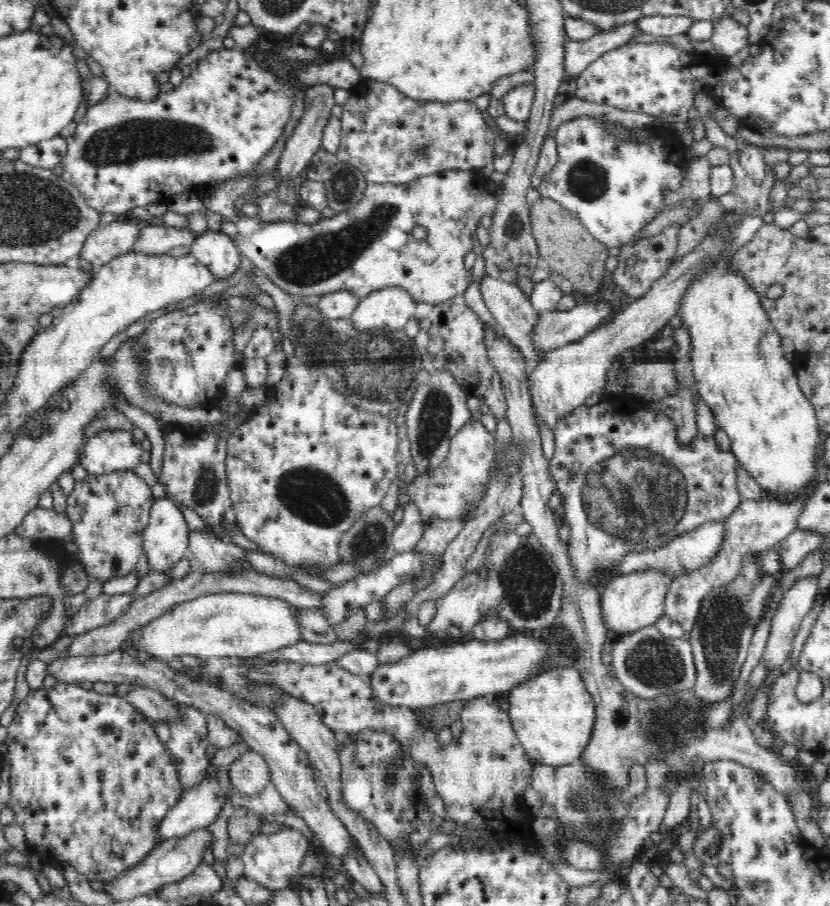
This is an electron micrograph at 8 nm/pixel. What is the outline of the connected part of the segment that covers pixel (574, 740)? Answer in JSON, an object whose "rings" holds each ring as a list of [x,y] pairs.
{"rings":[[[573,665],[556,667],[510,689],[505,697],[514,732],[525,753],[538,765],[562,766],[582,757],[592,739],[595,704]]]}

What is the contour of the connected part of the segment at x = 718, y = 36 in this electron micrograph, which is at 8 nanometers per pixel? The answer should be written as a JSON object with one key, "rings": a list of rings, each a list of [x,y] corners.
{"rings":[[[722,16],[714,22],[714,34],[710,42],[719,50],[723,60],[736,55],[750,44],[747,27],[742,26],[732,16]]]}

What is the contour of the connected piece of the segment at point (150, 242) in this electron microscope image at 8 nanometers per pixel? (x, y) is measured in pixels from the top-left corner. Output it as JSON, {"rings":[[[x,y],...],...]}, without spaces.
{"rings":[[[145,224],[130,251],[156,256],[167,254],[171,248],[176,248],[176,246],[185,246],[190,249],[198,235],[188,227],[175,228],[165,224],[161,226]]]}

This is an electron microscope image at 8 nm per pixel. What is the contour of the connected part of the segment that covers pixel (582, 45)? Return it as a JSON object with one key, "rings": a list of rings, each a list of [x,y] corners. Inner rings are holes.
{"rings":[[[630,17],[624,19],[616,29],[598,33],[592,36],[592,38],[588,38],[588,40],[572,41],[568,39],[568,42],[566,42],[566,58],[564,58],[565,78],[562,83],[575,80],[583,70],[586,70],[586,67],[590,66],[590,64],[594,63],[598,58],[601,58],[606,52],[630,44],[632,38],[640,34],[636,24],[638,24],[638,22]]]}

